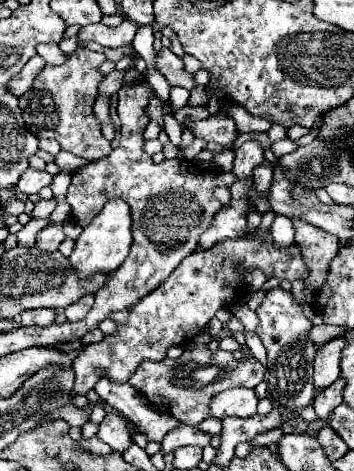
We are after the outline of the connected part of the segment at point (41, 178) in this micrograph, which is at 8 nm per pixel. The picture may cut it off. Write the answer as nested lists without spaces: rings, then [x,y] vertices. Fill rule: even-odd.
[[[29,167],[25,171],[25,175],[21,175],[17,189],[25,195],[33,195],[33,193],[39,193],[43,187],[47,187],[51,181],[53,181],[53,177],[47,171],[35,171]]]

